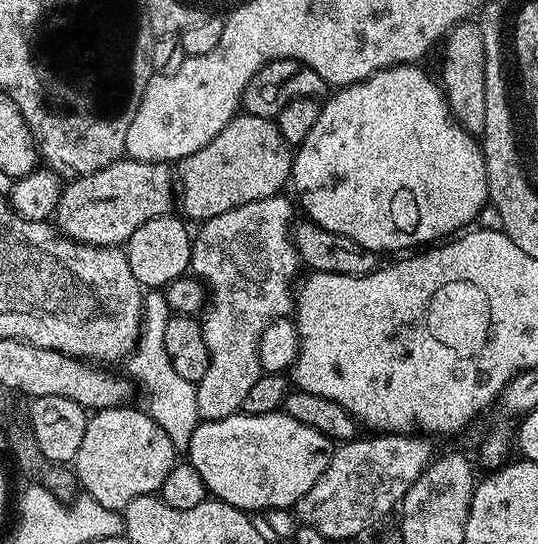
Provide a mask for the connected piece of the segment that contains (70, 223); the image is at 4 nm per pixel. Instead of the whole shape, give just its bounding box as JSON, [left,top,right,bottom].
[53,157,176,247]

